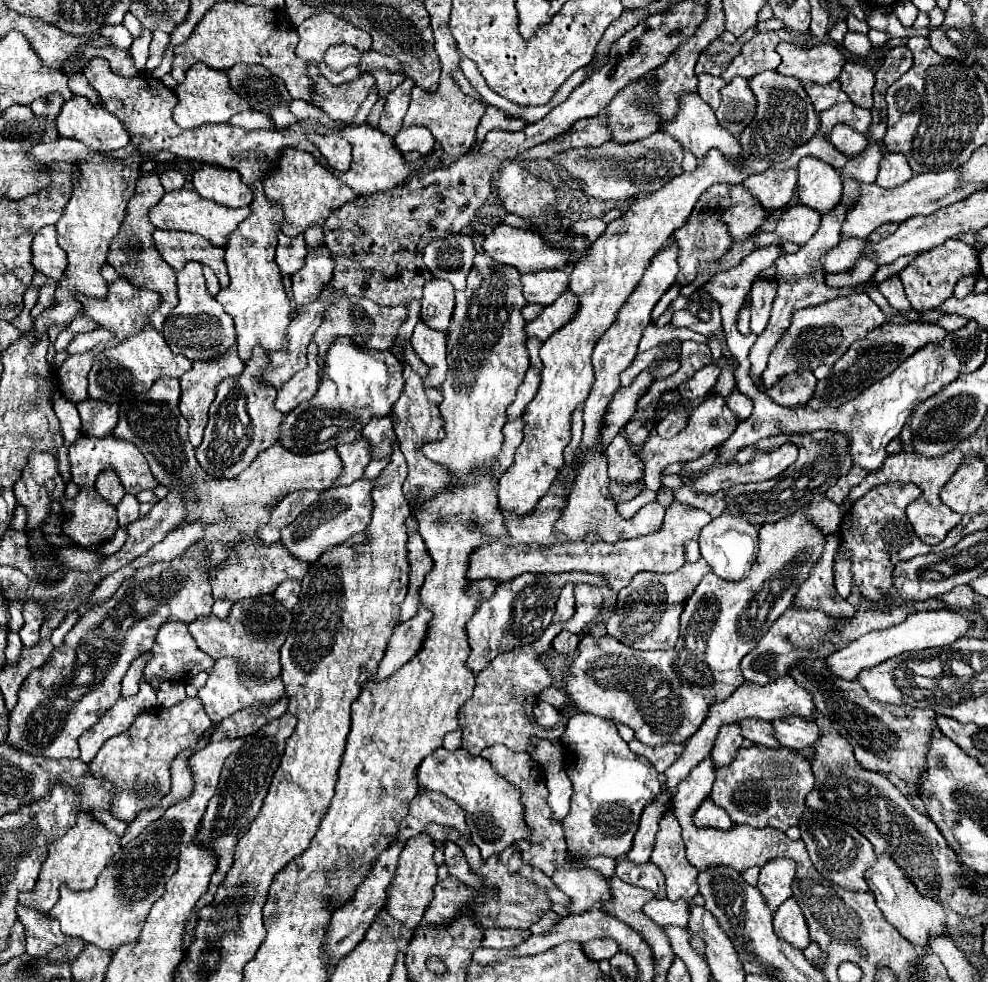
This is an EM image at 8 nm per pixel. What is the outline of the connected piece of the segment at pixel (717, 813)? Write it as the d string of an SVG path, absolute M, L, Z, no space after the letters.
M709 798L703 800L703 804L693 814L693 824L697 828L719 828L719 830L729 830L733 826L733 822L731 822L731 818L727 818L725 810L715 806Z

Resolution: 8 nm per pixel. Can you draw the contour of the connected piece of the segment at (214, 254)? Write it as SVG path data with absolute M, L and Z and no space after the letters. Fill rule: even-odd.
M155 230L153 234L155 246L161 254L161 258L175 270L179 272L187 262L199 262L209 266L215 276L219 278L221 288L229 286L229 274L223 262L225 250L219 246L213 246L205 238L197 234L187 234L187 232L175 232L175 230Z

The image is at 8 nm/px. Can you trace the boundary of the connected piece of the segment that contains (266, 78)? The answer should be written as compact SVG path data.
M233 66L227 70L227 76L235 92L251 102L251 108L257 112L269 112L277 130L297 122L289 112L293 98L287 88L269 70L263 70L263 66Z

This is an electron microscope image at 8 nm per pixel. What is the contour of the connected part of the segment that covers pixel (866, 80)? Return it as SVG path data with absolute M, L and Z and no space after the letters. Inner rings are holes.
M847 62L841 70L839 82L841 82L841 90L849 96L849 100L855 106L867 108L867 110L873 106L871 90L875 84L875 76L867 66L857 62Z

